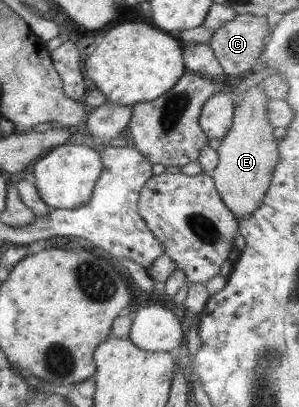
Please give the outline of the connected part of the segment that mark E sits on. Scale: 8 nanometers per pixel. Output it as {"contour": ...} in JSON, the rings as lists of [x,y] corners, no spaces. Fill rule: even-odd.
{"contour":[[[263,75],[255,77],[254,87],[244,92],[240,103],[233,113],[230,131],[222,139],[216,150],[219,162],[214,171],[210,172],[215,190],[222,203],[238,219],[252,214],[262,203],[272,183],[273,172],[278,165],[278,141],[273,136],[274,126],[267,117],[267,102],[270,100],[259,81]]]}

